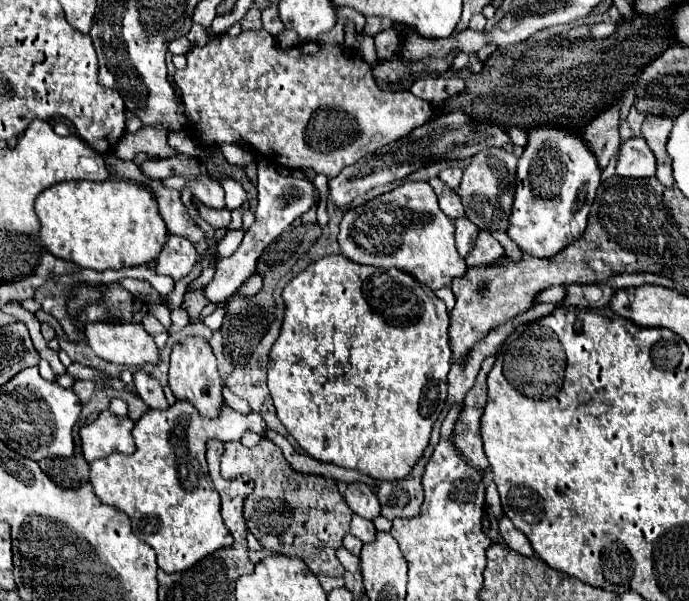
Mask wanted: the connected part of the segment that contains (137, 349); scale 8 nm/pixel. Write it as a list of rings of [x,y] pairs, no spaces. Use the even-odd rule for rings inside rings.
[[[89,322],[85,328],[87,344],[93,352],[119,366],[143,366],[159,364],[159,350],[153,342],[153,336],[145,332],[143,324],[105,324]]]

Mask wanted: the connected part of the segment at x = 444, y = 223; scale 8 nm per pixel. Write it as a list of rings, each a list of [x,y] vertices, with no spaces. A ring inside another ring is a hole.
[[[405,182],[357,208],[349,208],[341,220],[341,254],[357,264],[399,268],[415,276],[431,290],[451,286],[453,278],[467,272],[465,260],[457,254],[453,240],[455,226],[441,212],[429,182]]]

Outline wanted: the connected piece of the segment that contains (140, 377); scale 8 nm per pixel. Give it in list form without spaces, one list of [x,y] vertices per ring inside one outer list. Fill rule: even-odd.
[[[139,370],[135,376],[135,388],[141,396],[141,400],[153,408],[153,410],[165,410],[169,404],[165,400],[165,394],[163,394],[163,388],[159,386],[159,382],[155,378],[151,378],[147,372]]]

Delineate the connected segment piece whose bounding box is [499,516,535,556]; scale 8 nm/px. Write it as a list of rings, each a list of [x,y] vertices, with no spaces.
[[[507,516],[501,518],[499,530],[501,530],[503,538],[507,540],[507,544],[511,546],[511,550],[515,550],[515,552],[519,552],[519,554],[523,554],[523,556],[535,556],[535,550],[531,548],[531,544],[529,544],[529,540],[525,538],[525,534],[519,532],[519,530],[509,522]]]

